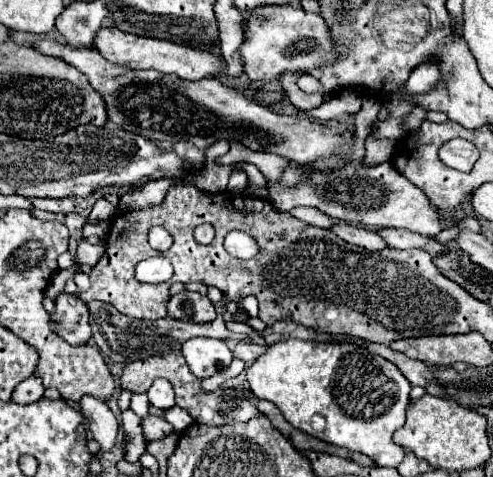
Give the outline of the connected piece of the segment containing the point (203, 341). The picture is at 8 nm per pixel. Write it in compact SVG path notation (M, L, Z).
M194 337L184 341L182 353L190 371L198 379L212 377L214 373L226 369L232 361L232 351L228 349L228 345L222 339L210 337Z

